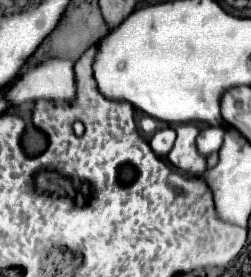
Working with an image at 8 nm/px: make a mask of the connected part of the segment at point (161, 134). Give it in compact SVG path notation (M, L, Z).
M163 128L163 130L153 134L149 144L151 144L151 150L157 156L167 156L169 150L173 148L173 142L175 142L175 130L173 128Z

